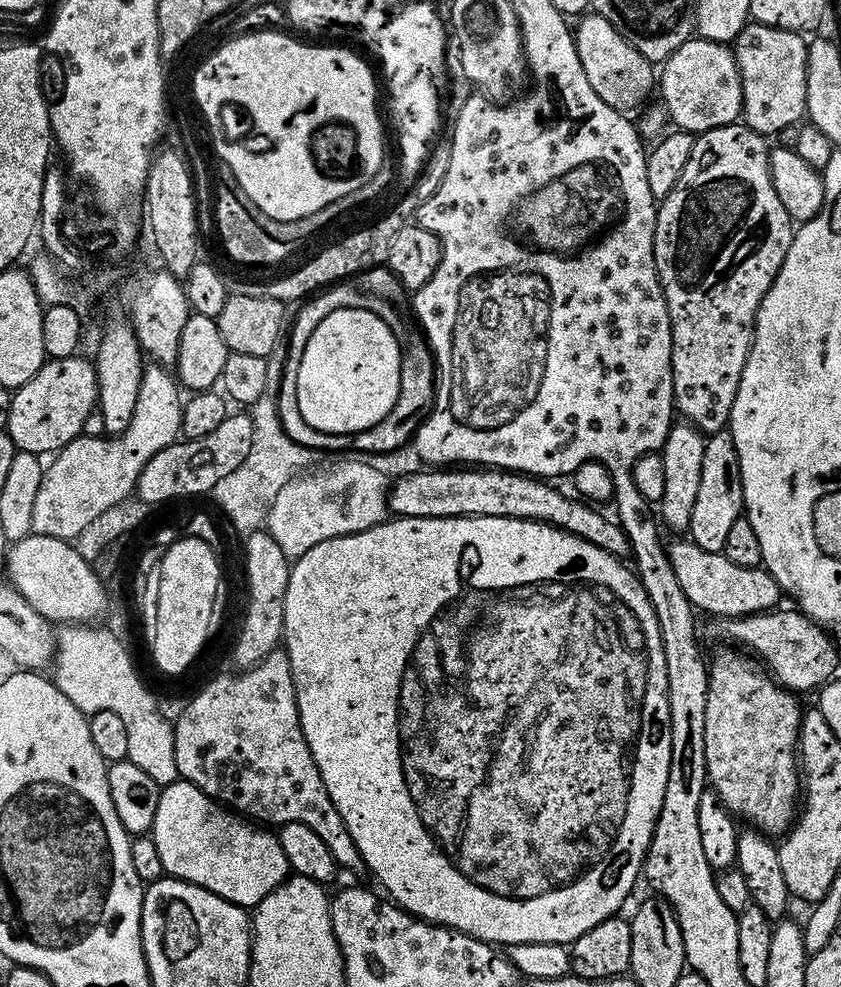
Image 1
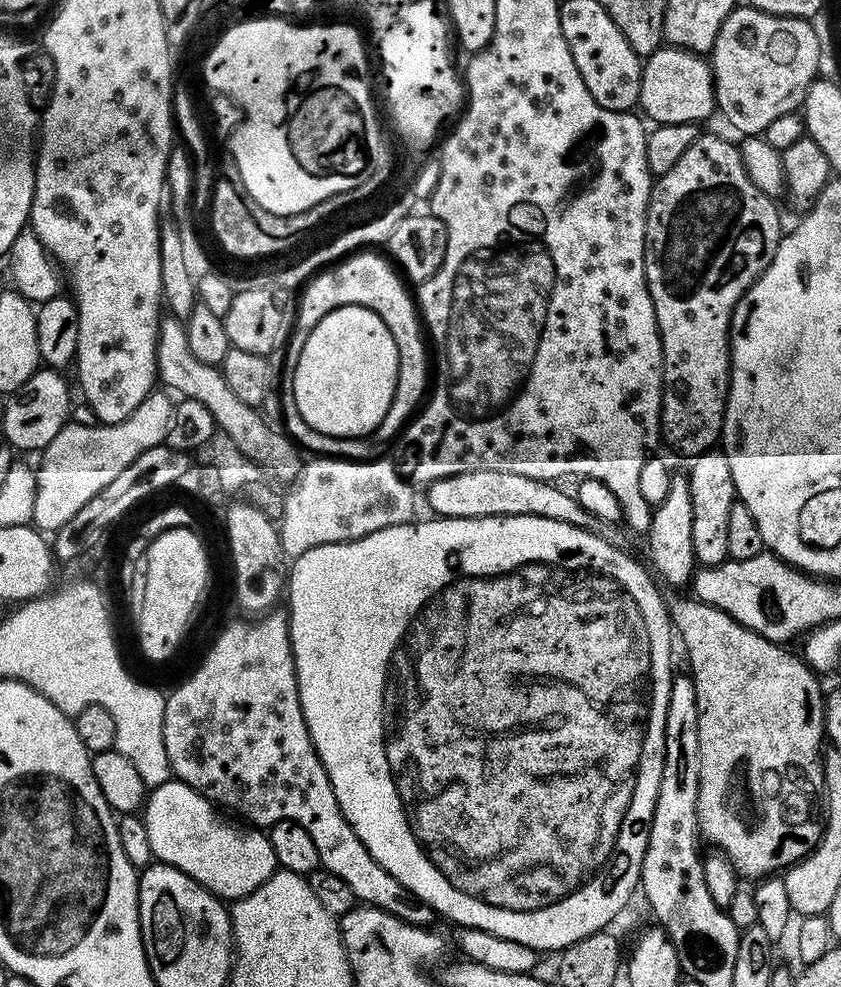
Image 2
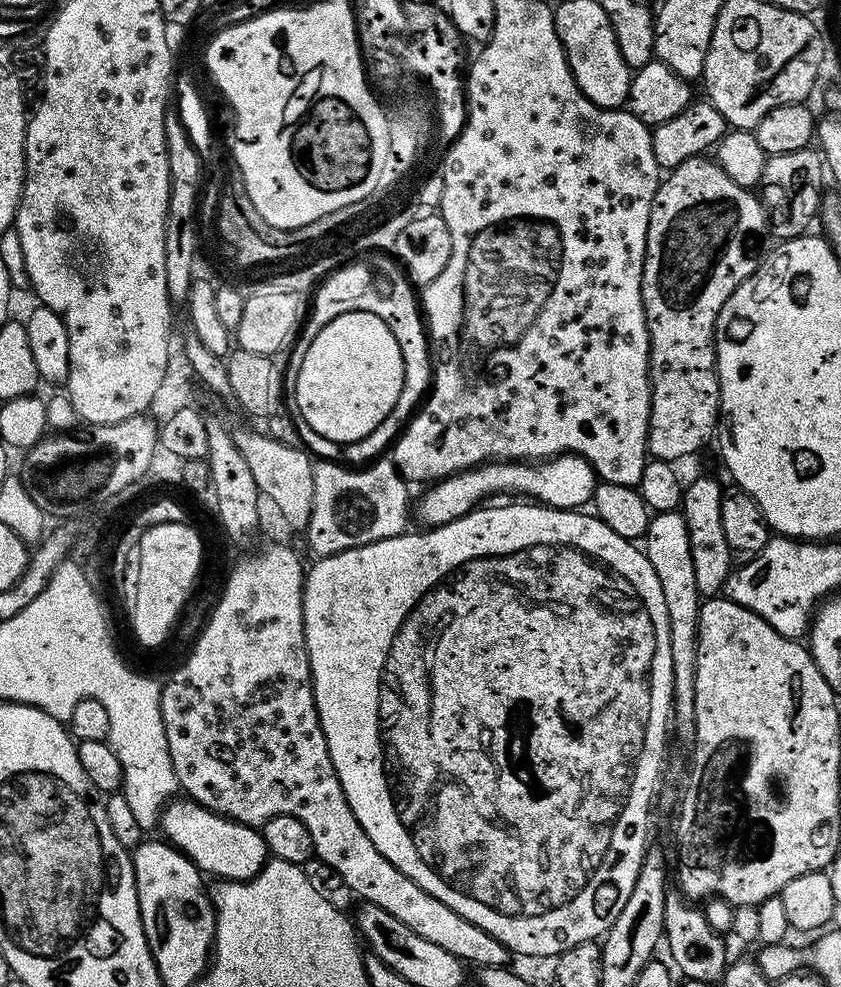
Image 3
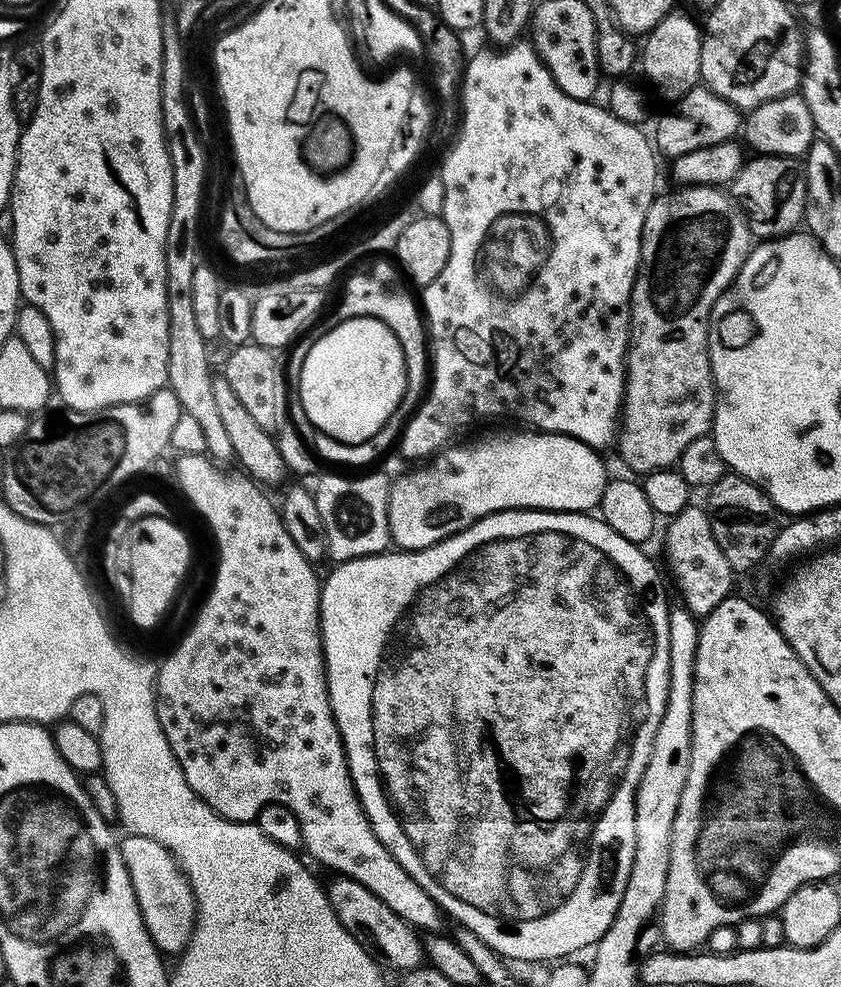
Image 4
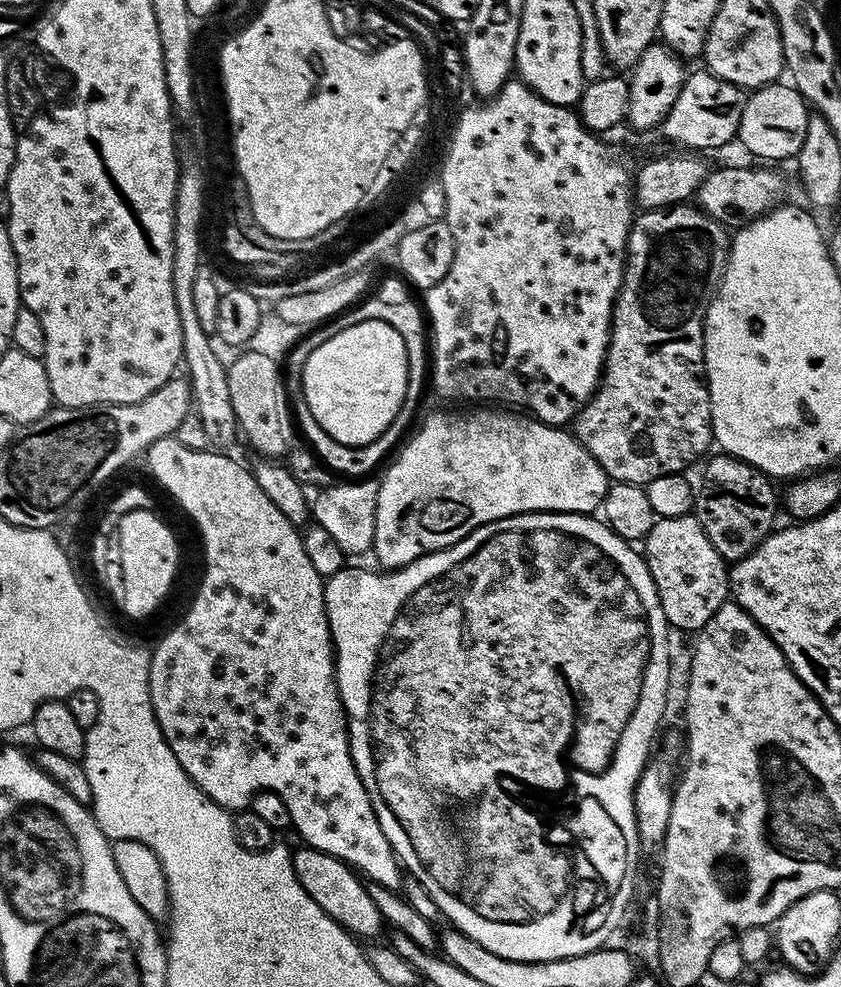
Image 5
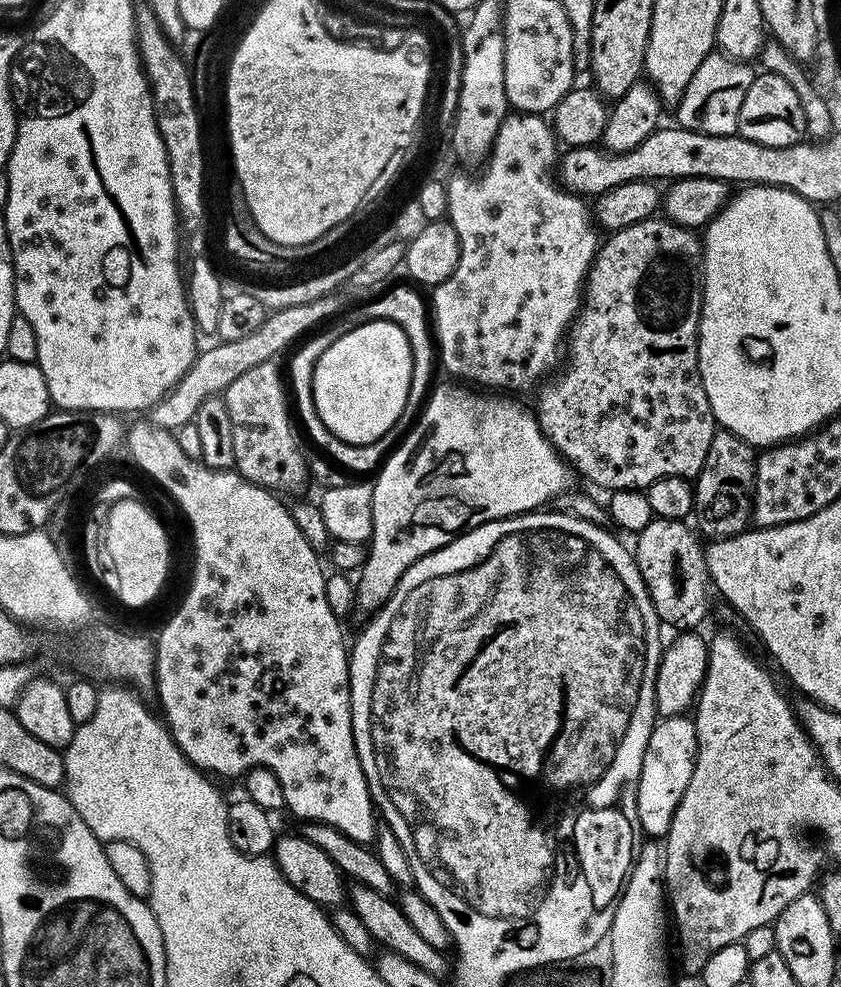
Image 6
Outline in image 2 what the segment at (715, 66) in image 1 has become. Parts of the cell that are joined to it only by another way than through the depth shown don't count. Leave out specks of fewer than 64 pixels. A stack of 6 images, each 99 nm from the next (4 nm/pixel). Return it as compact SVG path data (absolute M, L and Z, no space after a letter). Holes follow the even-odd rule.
M662 46L657 52L652 53L643 61L642 90L640 91L639 107L644 108L643 115L653 125L662 124L694 124L699 125L700 120L707 118L711 112L717 111L716 83L712 77L712 65L703 55L689 52L687 48L675 46Z

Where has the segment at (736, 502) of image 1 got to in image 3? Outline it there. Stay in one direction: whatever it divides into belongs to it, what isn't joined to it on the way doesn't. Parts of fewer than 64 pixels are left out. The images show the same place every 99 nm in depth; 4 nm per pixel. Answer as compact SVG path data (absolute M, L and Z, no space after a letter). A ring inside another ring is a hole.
M700 476L684 490L682 511L686 518L686 530L690 534L690 558L694 558L694 578L701 597L712 598L725 587L734 571L734 557L726 546L726 534L722 530L722 498L725 489L712 476Z

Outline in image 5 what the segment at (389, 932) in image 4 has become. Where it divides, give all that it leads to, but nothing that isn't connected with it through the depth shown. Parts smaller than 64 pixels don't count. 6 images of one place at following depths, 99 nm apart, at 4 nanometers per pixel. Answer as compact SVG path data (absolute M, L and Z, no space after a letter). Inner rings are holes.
M300 846L292 852L292 865L302 890L306 890L306 894L310 894L310 898L314 898L314 902L318 902L318 906L322 906L322 910L326 910L326 914L330 914L330 918L338 921L353 937L376 936L380 928L385 927L384 915L378 906L374 906L368 884L358 875L357 869L322 850L307 846Z

